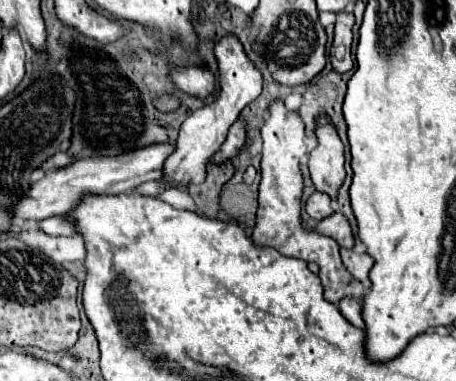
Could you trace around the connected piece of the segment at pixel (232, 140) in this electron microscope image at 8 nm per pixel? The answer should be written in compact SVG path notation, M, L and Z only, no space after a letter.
M236 121L236 123L230 127L230 131L228 131L228 137L226 137L222 149L212 157L212 161L222 163L222 161L234 157L234 155L240 151L240 147L244 145L244 137L246 137L244 123L242 123L242 121Z

